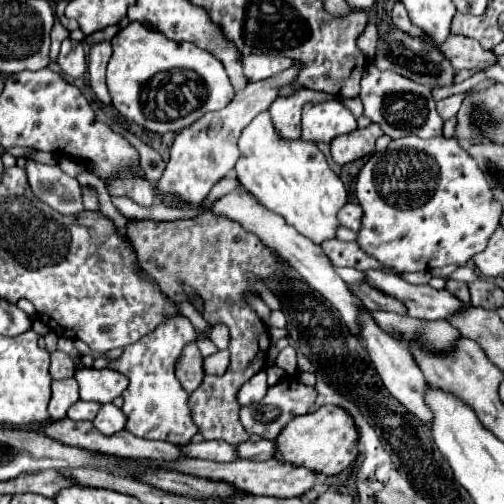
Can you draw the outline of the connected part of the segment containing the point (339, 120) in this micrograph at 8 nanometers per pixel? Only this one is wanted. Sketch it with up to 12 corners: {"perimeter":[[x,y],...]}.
{"perimeter":[[338,100],[304,106],[302,140],[332,142],[358,128]]}

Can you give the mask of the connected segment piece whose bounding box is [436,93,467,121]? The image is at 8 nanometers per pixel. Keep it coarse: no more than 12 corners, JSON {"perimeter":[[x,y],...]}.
{"perimeter":[[466,93],[455,94],[436,102],[444,121],[457,114]]}

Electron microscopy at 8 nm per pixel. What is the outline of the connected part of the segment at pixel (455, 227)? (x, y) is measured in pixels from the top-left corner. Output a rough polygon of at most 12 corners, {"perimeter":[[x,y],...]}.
{"perimeter":[[456,138],[358,174],[358,244],[398,272],[466,264],[502,216]]}

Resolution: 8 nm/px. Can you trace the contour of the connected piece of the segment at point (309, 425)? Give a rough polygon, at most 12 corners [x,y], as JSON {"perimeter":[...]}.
{"perimeter":[[328,404],[294,418],[276,460],[334,476],[358,454],[358,430]]}

